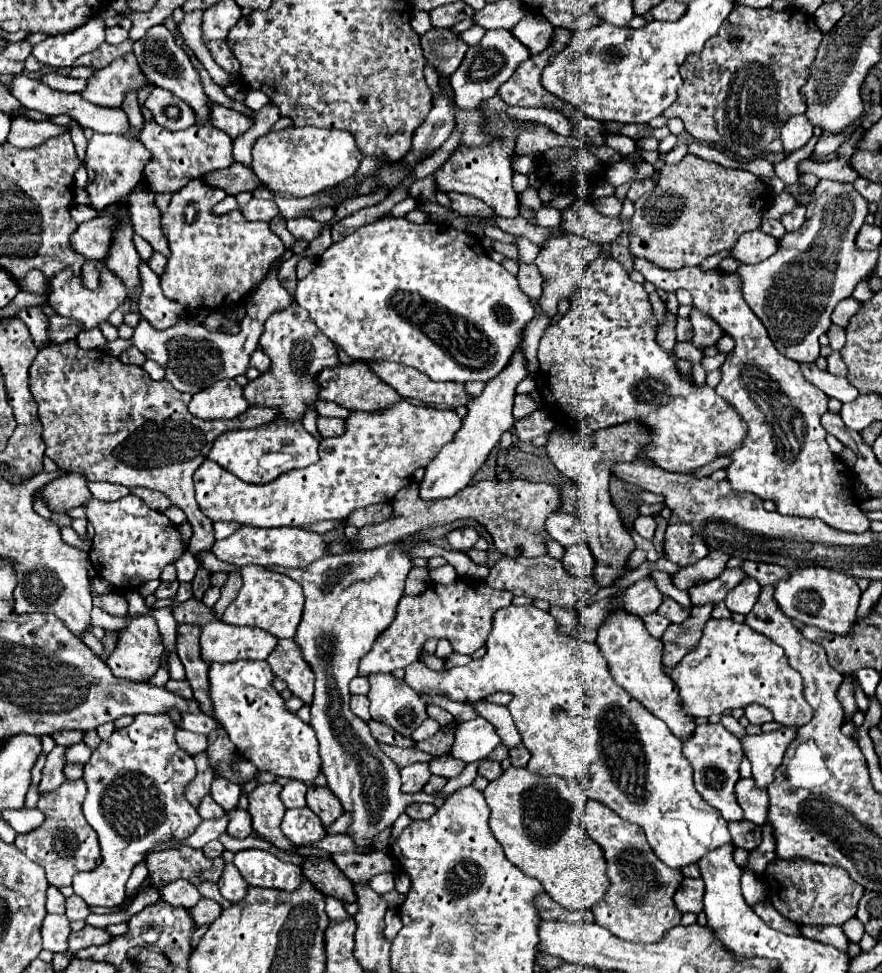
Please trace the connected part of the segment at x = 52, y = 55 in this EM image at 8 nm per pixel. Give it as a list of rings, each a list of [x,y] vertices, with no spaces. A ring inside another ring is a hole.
[[[101,17],[89,19],[81,29],[73,29],[73,33],[61,33],[47,37],[43,43],[35,45],[33,57],[43,65],[51,67],[71,67],[71,63],[83,55],[91,53],[105,41],[105,25]]]

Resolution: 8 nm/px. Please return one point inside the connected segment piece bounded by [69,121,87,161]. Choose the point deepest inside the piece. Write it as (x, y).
(79, 139)

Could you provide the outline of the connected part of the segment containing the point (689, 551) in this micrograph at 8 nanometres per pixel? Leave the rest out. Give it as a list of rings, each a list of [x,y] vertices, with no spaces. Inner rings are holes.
[[[669,523],[665,531],[665,555],[679,567],[687,567],[709,553],[705,541],[685,523]]]

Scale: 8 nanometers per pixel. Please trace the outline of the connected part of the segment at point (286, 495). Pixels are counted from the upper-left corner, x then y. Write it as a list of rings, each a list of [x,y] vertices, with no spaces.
[[[407,401],[393,403],[391,407],[383,411],[351,411],[351,415],[345,419],[345,433],[331,439],[321,439],[319,445],[319,461],[297,469],[293,473],[283,473],[277,477],[277,481],[271,481],[269,485],[251,485],[243,483],[217,463],[205,459],[203,465],[195,471],[195,499],[199,503],[199,509],[211,519],[211,521],[237,521],[251,527],[301,527],[311,525],[317,521],[327,519],[347,519],[347,515],[355,509],[369,507],[375,503],[389,503],[395,493],[411,483],[411,477],[415,469],[427,467],[439,449],[453,441],[455,433],[461,427],[461,419],[455,411],[437,411],[437,409],[423,409],[415,407]]]

